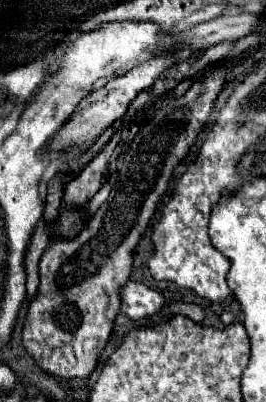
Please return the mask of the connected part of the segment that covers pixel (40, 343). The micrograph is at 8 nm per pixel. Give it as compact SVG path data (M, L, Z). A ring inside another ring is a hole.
M211 71L203 77L201 89L189 89L179 99L163 101L161 107L155 109L153 119L149 119L141 127L141 131L135 135L131 147L125 151L125 157L123 155L119 157L117 183L111 189L109 199L97 209L97 213L87 223L89 227L85 227L77 237L73 237L69 241L55 241L43 253L41 263L39 263L39 275L41 275L41 283L37 289L39 295L35 299L31 299L29 311L25 317L25 325L23 325L23 345L29 351L29 355L33 355L35 363L43 371L57 375L57 377L71 379L71 377L87 377L97 367L99 353L103 351L103 347L109 341L115 315L119 313L119 307L121 307L119 287L125 285L125 281L129 281L129 273L131 273L131 265L133 265L133 249L139 243L141 233L149 225L149 221L155 213L157 201L161 199L161 195L167 189L171 171L179 165L179 161L183 161L187 157L191 143L203 129L203 125L217 101L217 95L221 93L223 87L225 87L225 79L219 77L215 71ZM107 291L113 291L111 321L109 321Z

